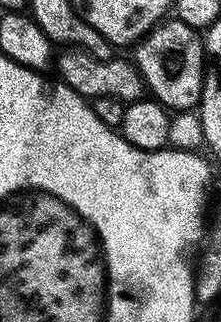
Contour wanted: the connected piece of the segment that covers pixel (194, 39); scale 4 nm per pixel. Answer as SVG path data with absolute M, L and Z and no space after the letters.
M168 17L134 44L133 62L141 73L143 86L172 112L198 108L203 92L205 56L203 40L196 28L185 25L178 17Z

